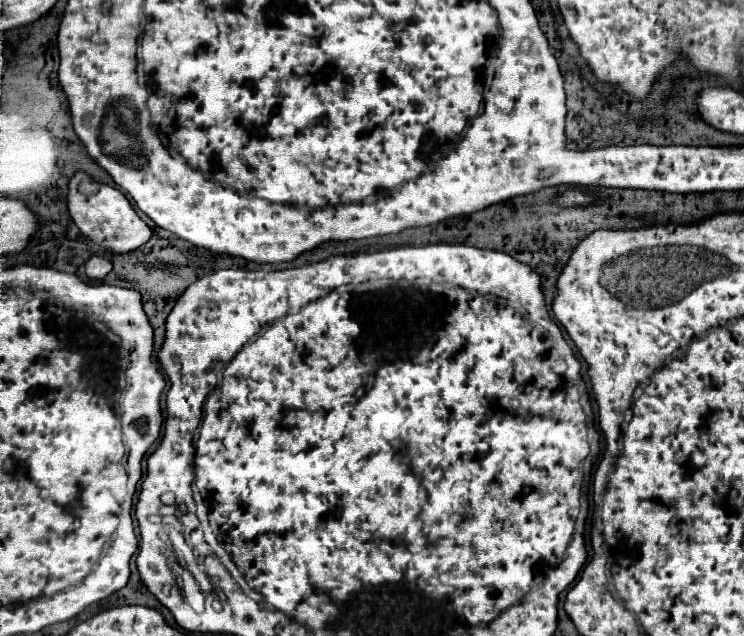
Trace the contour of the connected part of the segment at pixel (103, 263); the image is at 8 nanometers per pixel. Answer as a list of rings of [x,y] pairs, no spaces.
[[[92,255],[88,261],[86,261],[86,275],[90,279],[102,279],[106,277],[108,273],[112,271],[112,261],[102,257],[102,255]]]

